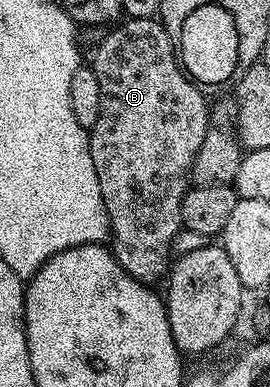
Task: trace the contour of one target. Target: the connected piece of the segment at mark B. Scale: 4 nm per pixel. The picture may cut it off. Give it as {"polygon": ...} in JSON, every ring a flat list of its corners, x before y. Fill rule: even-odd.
{"polygon":[[158,17,127,18,104,34,107,35,100,40,93,61,101,84,101,116,97,116,97,124,89,131,89,137,93,168,97,168,97,184,101,184,101,196,111,225,109,249,129,276,138,282,155,284,168,273,175,237,183,229,181,200,189,189,193,160,207,138,209,102,203,99,204,91,179,65,169,32]]}

